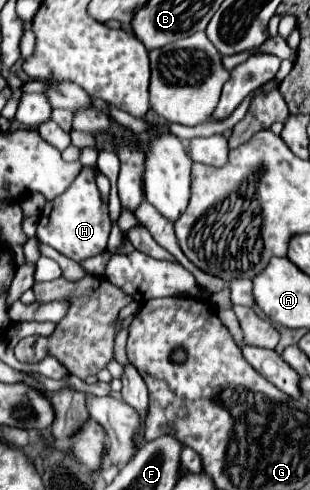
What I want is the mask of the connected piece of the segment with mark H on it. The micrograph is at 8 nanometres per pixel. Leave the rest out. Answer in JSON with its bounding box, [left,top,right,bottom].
[37,167,111,261]

